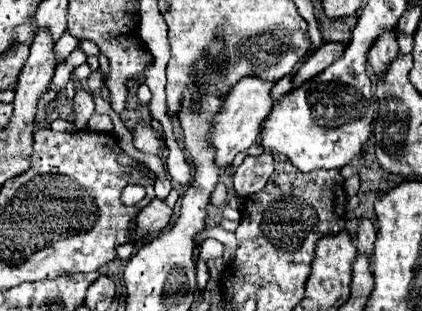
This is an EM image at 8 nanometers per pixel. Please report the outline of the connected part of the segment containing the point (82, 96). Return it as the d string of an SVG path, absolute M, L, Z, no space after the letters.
M81 83L75 85L75 121L73 127L75 129L87 129L87 123L91 119L91 115L95 113L93 109L93 97L87 89L83 89Z

